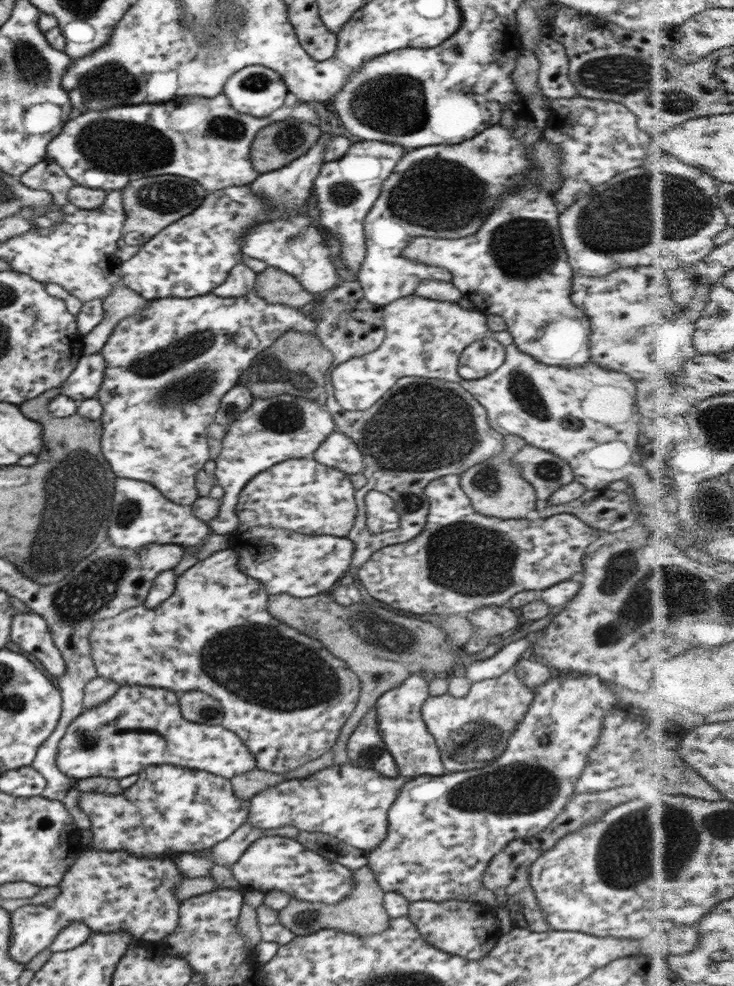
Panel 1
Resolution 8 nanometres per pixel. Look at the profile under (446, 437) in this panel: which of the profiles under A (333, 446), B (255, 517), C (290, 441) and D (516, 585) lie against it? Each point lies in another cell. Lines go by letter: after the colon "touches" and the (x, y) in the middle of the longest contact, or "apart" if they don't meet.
A: touches (355, 446)
B: touches (354, 512)
C: touches (329, 414)
D: touches (422, 525)

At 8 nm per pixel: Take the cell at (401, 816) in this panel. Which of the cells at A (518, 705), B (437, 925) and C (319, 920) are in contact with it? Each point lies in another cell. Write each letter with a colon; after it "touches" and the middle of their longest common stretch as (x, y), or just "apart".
A: touches (504, 746)
B: touches (438, 901)
C: touches (374, 878)

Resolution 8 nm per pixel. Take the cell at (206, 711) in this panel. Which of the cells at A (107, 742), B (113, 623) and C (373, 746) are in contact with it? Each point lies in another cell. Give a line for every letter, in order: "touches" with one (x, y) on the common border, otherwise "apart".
A: touches (190, 720)
B: touches (210, 697)
C: apart

